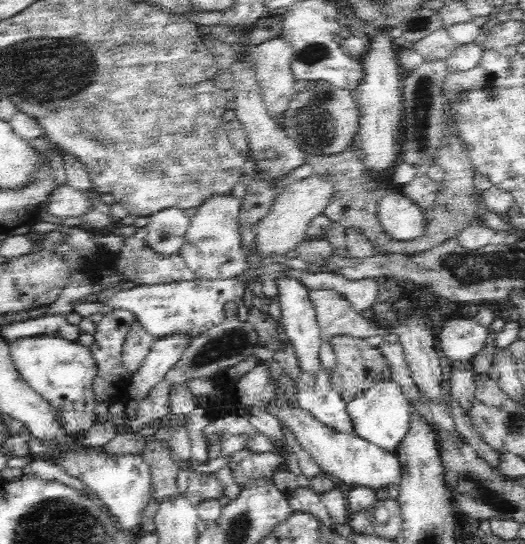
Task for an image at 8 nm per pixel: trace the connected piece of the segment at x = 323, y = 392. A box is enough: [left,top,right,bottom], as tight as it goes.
[270,269,354,433]

